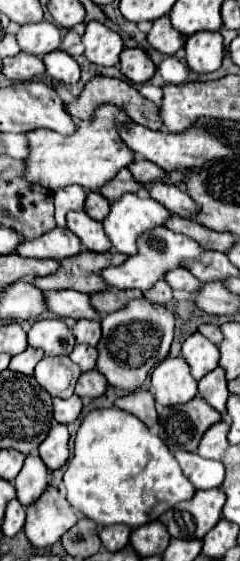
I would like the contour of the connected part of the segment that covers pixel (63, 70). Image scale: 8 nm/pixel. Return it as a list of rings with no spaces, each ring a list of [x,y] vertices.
[[[56,50],[44,56],[46,74],[64,84],[76,84],[80,80],[80,66],[78,62],[66,54],[64,50]]]

